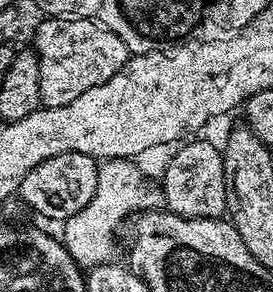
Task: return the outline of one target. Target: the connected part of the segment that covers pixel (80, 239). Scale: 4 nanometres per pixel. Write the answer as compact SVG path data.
M134 159L104 160L99 164L97 174L97 190L89 202L68 220L62 221L61 239L67 251L72 254L79 252L100 252L100 257L107 258L111 252L111 239L115 231L123 224L123 219L134 217L140 210L151 210L160 203L161 196L158 191L151 189L149 181L143 177L143 172L138 168Z

